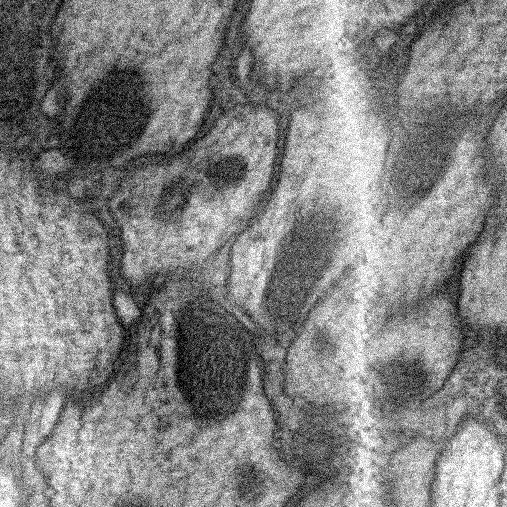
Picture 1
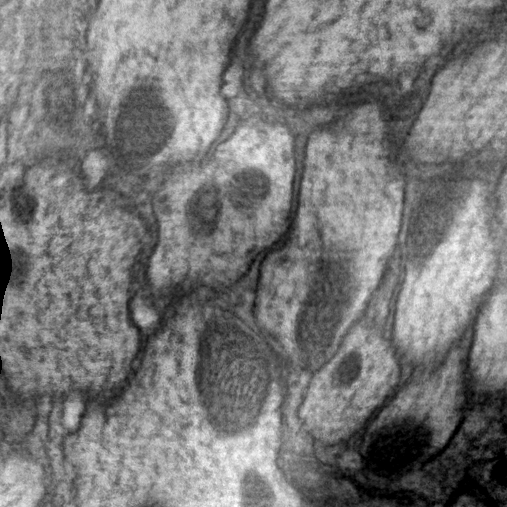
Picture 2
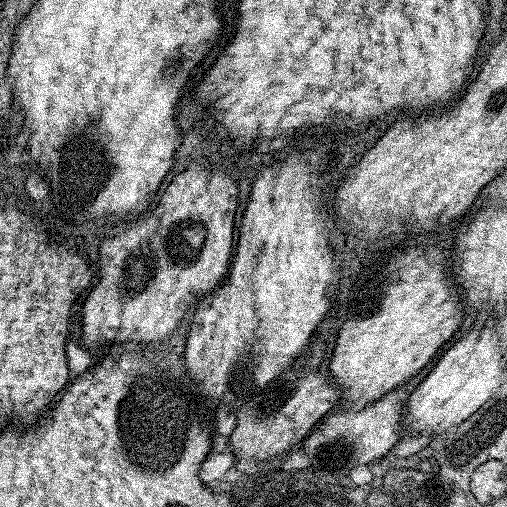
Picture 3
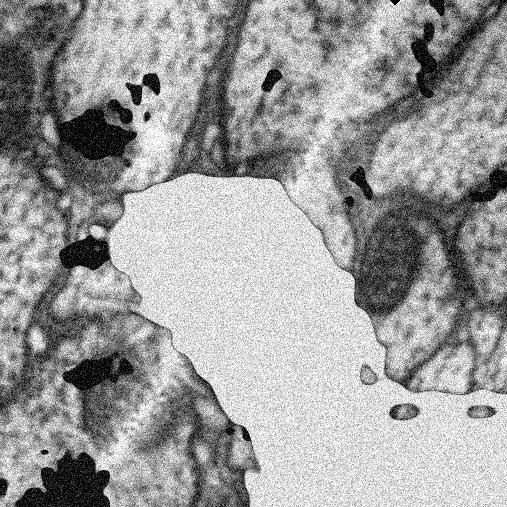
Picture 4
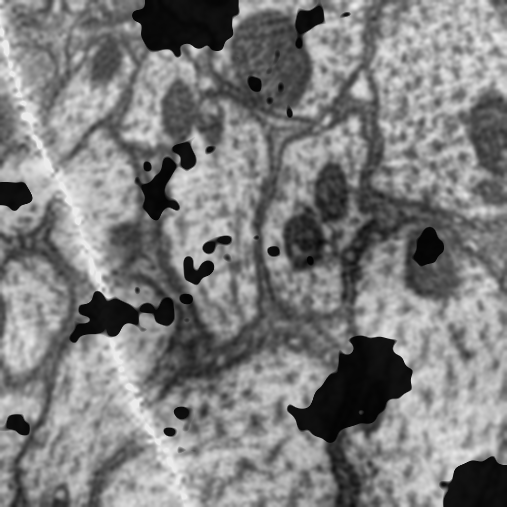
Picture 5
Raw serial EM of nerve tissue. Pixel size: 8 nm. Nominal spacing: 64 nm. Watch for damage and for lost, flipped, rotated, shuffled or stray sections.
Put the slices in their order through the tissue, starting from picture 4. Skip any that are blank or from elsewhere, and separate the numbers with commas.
4, 1, 2, 3, 5

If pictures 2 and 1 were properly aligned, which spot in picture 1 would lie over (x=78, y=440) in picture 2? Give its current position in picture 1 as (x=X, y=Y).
(x=51, y=450)

